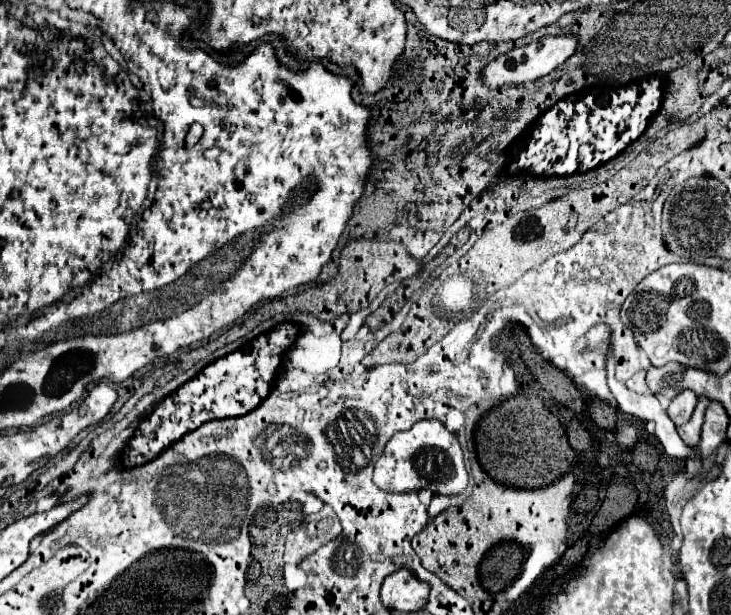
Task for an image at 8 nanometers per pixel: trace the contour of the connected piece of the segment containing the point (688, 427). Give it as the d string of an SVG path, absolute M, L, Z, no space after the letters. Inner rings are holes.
M699 395L699 403L697 403L697 407L695 407L695 411L693 411L691 421L687 421L687 423L681 425L681 427L677 427L681 439L683 439L687 445L697 445L697 443L699 443L701 427L703 427L703 413L705 413L705 409L707 409L709 403L711 403L711 401L709 401L707 397Z

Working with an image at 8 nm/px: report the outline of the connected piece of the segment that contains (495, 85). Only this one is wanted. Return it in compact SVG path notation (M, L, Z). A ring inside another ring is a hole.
M565 35L565 37L543 37L539 41L533 41L529 45L523 47L515 47L509 53L505 53L503 57L497 57L495 61L489 61L481 71L481 83L489 89L499 89L503 85L519 85L519 83L527 83L527 81L535 81L539 77L545 77L547 73L551 73L555 67L559 67L565 59L569 59L575 53L577 41L573 35Z

